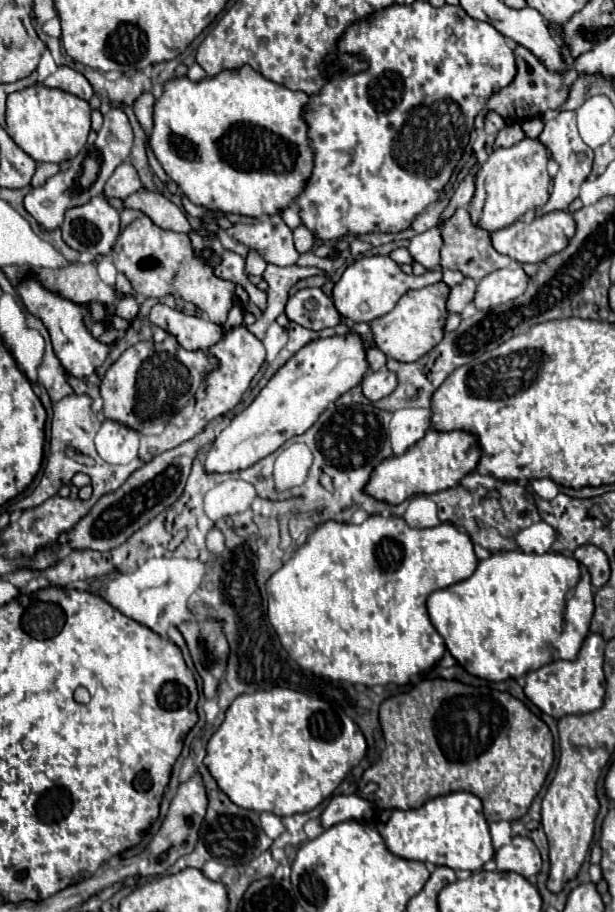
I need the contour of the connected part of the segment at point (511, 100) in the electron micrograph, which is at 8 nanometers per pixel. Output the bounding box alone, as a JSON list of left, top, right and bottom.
[476,45,570,131]

